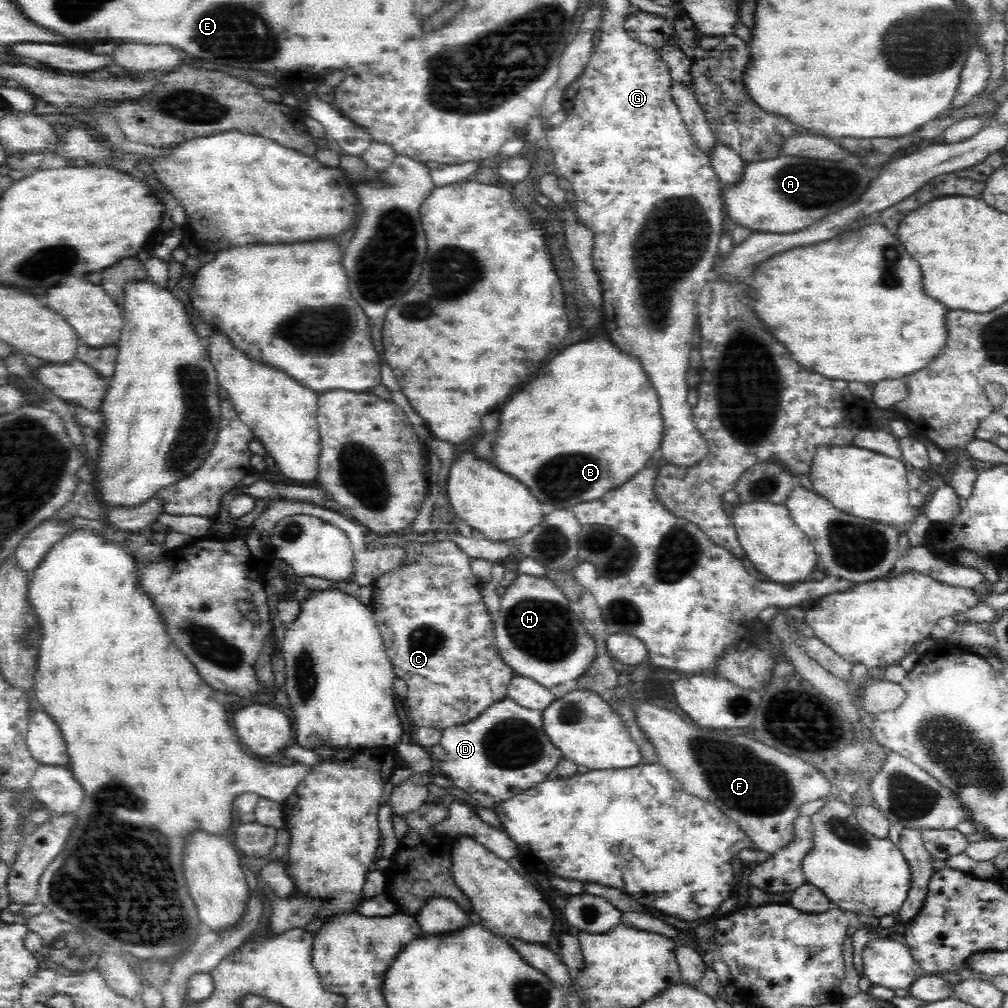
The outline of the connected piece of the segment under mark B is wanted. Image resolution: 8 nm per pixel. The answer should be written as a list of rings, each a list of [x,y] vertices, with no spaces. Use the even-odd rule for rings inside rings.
[[[604,332],[596,334],[588,342],[578,342],[574,346],[564,348],[558,356],[554,356],[536,376],[532,384],[524,388],[524,392],[512,396],[512,400],[502,408],[502,422],[498,428],[498,438],[496,438],[496,458],[494,465],[504,473],[510,474],[521,484],[530,489],[539,501],[550,503],[557,509],[572,509],[574,505],[580,505],[582,501],[596,501],[597,498],[604,496],[609,490],[616,489],[618,486],[625,485],[635,474],[641,472],[642,468],[648,467],[648,462],[652,461],[652,455],[661,446],[663,436],[662,411],[659,408],[658,393],[654,392],[654,385],[650,384],[650,377],[646,376],[646,371],[642,369],[642,362],[638,357],[630,357],[628,353],[622,353],[609,336]]]

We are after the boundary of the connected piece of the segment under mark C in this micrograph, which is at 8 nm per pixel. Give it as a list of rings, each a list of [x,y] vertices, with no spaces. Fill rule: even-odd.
[[[406,541],[406,562],[379,576],[374,583],[370,607],[382,635],[384,650],[395,675],[408,686],[406,702],[414,724],[420,728],[446,729],[474,721],[486,708],[507,698],[510,682],[516,675],[500,657],[496,647],[490,611],[482,597],[483,581],[472,573],[472,557],[455,542]]]

